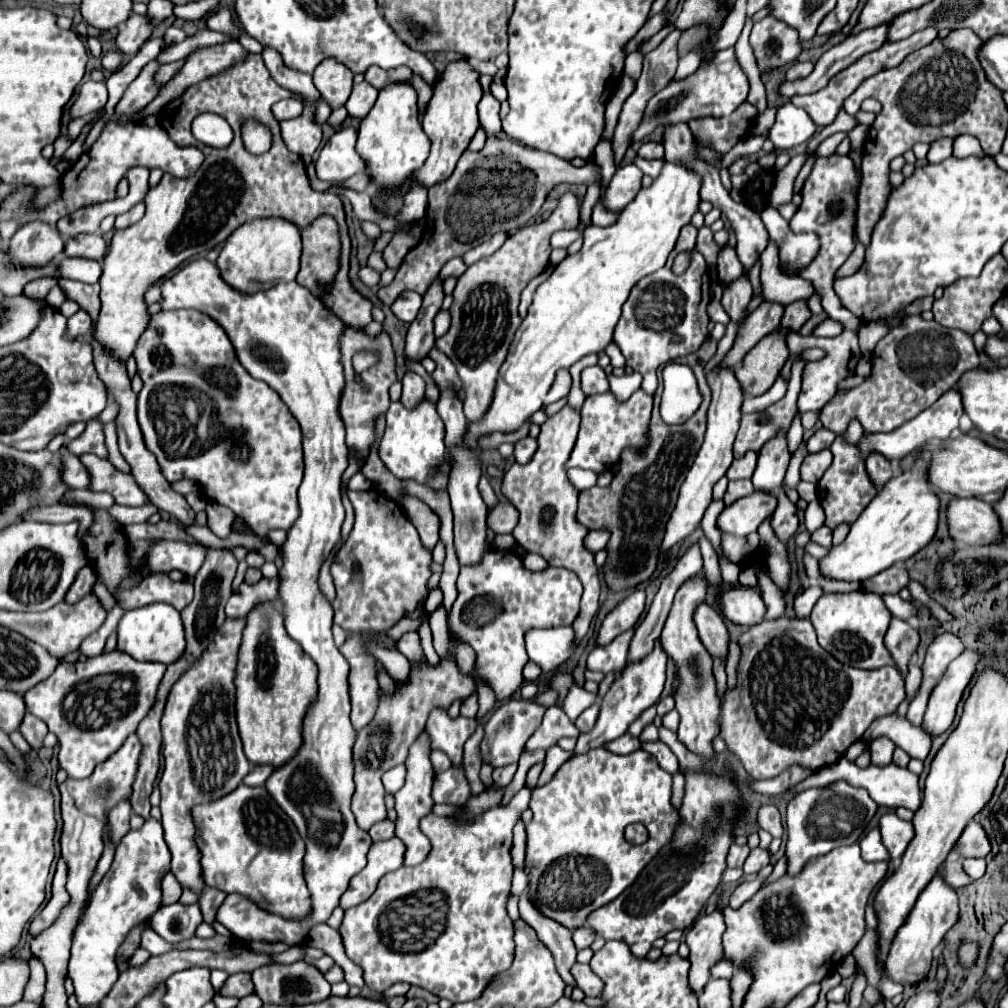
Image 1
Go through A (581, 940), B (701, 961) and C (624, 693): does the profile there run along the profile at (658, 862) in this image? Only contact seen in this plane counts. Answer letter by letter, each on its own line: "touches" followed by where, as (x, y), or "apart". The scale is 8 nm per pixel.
A: touches (591, 927)
B: touches (694, 921)
C: apart

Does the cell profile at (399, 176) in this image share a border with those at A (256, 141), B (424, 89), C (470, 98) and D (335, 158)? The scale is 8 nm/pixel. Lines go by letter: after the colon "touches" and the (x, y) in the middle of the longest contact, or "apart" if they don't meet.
A: apart
B: touches (417, 99)
C: touches (429, 146)
D: touches (357, 152)

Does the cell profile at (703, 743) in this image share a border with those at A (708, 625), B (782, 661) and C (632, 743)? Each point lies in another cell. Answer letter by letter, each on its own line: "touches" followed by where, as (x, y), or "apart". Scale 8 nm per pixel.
A: touches (697, 630)
B: touches (718, 719)
C: apart

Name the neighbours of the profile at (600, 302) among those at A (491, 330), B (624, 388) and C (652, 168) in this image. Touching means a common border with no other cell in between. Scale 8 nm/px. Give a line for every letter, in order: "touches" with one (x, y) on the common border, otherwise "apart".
A: touches (497, 374)
B: apart
C: touches (660, 170)

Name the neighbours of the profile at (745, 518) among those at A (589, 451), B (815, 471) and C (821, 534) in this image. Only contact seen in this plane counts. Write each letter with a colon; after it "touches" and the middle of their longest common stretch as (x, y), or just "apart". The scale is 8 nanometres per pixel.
A: apart
B: apart
C: apart

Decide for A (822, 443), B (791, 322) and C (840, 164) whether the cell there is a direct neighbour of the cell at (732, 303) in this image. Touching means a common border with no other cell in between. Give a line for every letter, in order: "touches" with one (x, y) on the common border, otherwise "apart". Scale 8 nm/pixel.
A: apart
B: apart
C: apart

